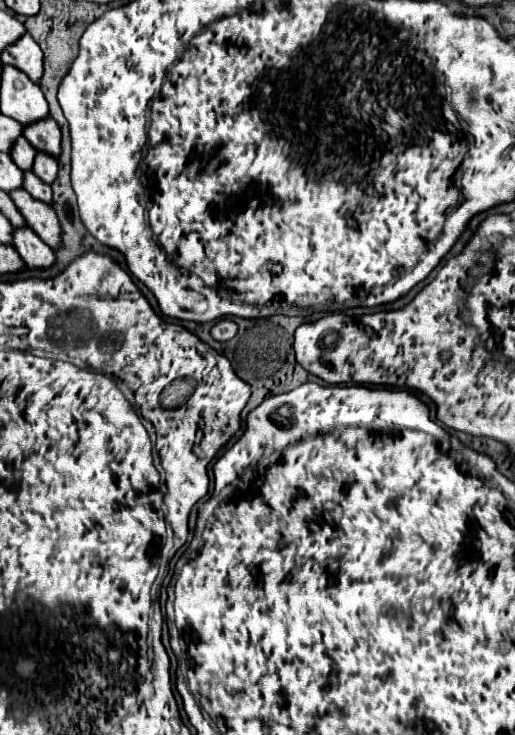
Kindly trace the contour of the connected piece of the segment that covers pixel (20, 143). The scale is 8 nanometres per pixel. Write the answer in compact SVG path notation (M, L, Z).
M19 137L13 151L11 151L11 159L21 171L29 171L33 167L35 155L37 155L37 151L33 149L33 145L25 137Z

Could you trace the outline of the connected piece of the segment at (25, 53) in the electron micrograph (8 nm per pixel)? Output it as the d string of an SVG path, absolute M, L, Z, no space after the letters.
M25 33L13 45L9 45L1 53L1 61L3 65L11 65L23 71L33 83L39 83L39 79L43 77L43 51L29 33Z

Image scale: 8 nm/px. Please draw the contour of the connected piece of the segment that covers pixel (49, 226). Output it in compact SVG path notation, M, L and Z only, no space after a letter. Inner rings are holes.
M17 189L11 193L13 203L17 205L19 213L25 217L27 225L51 247L59 249L61 245L61 225L57 221L57 215L51 205L35 201L25 189Z

